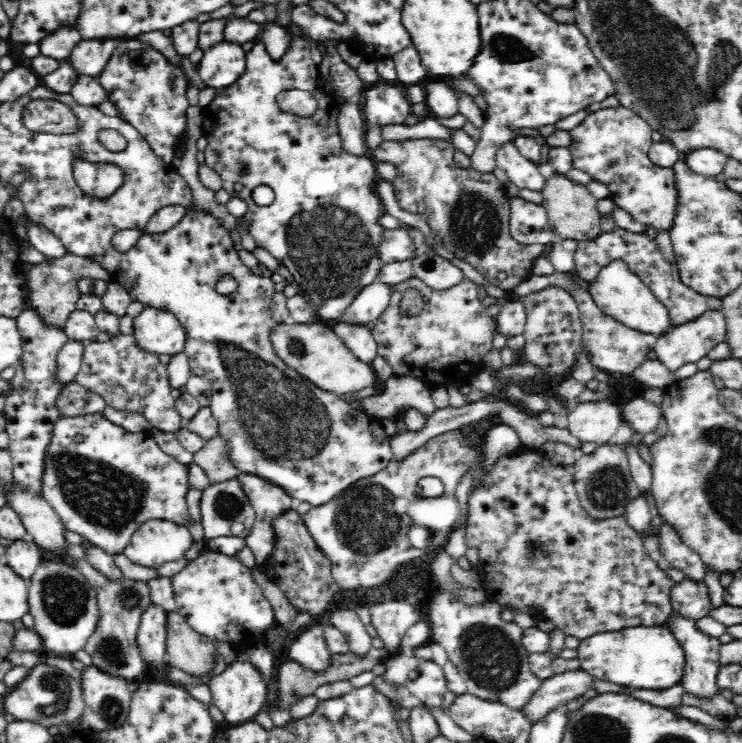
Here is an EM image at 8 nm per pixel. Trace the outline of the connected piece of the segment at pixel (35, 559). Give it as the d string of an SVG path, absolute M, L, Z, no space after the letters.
M12 541L6 550L6 564L22 578L29 579L42 560L41 550L33 541Z

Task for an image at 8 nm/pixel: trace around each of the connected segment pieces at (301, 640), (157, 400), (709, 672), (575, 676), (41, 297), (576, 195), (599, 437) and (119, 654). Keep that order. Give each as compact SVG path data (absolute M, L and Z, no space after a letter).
M320 625L297 634L287 646L291 660L315 674L320 674L330 664L331 652L325 641L324 627Z
M118 334L106 342L87 342L76 382L100 394L106 406L143 414L152 426L162 432L176 433L185 426L170 393L173 388L168 380L166 365L160 362L159 355L140 347L134 335Z
M676 613L665 622L664 626L668 628L676 637L676 640L682 645L685 652L686 664L681 678L683 690L688 694L693 694L696 698L710 698L719 693L720 688L717 686L717 674L719 671L719 646L722 644L718 638L700 633L700 629L696 628L696 621L686 619L676 615Z
M580 669L554 673L542 681L535 695L521 708L525 717L534 724L540 722L548 712L568 704L583 695L590 687L597 688L598 680Z
M66 253L62 258L47 258L39 264L24 265L25 283L31 306L37 310L38 316L43 318L44 324L63 328L69 314L76 309L77 300L81 292L78 290L80 278L94 278L109 282L112 276L104 269L101 261L96 257L76 256Z
M549 172L544 188L541 190L542 206L546 209L549 225L561 238L576 241L592 240L602 234L600 229L600 213L596 208L597 199L586 189L584 184L568 180L563 174Z
M590 401L570 406L567 429L582 442L608 443L623 424L618 401Z
M87 560L77 562L77 565L85 579L96 589L100 613L94 634L90 635L83 650L90 654L93 665L102 672L122 677L129 682L136 680L138 676L142 676L148 670L137 645L137 633L142 614L152 604L148 583L132 580L125 575L119 579L110 579L96 570Z

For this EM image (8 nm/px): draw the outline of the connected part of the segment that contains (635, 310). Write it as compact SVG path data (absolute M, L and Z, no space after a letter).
M616 260L600 269L593 281L589 282L588 294L602 309L604 314L615 318L627 327L642 333L652 333L658 337L672 330L669 312L650 291L641 278L634 274L621 260Z

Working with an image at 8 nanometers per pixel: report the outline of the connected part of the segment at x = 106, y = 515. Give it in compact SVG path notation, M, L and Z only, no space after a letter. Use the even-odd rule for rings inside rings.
M101 413L76 417L63 415L54 422L52 438L46 450L41 494L50 502L66 529L83 536L86 541L113 556L124 554L131 537L146 522L170 520L178 525L189 524L191 516L186 502L190 486L188 474L189 465L178 462L162 451L147 433L129 432ZM78 434L82 436L82 442L74 440Z

